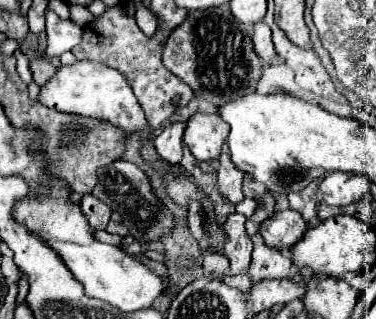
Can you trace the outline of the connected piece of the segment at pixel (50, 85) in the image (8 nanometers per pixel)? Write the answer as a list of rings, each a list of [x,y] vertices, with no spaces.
[[[76,61],[74,65],[60,65],[56,73],[40,87],[38,103],[62,113],[76,113],[76,115],[88,115],[94,119],[106,119],[128,133],[142,133],[142,157],[156,169],[164,171],[164,163],[160,155],[156,153],[152,139],[148,135],[148,123],[144,117],[144,111],[140,103],[136,101],[126,77],[118,69],[100,65],[96,61]]]

